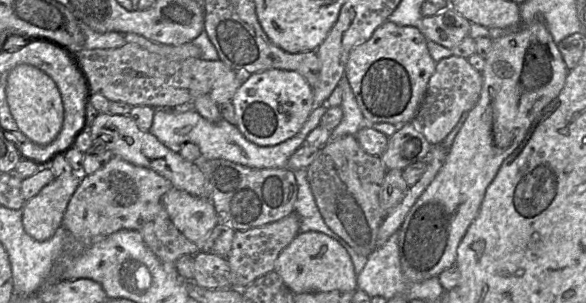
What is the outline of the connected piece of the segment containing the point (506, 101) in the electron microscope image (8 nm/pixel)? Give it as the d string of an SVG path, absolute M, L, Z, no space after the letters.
M540 19L525 25L516 33L493 40L481 71L483 85L479 99L468 112L463 126L447 152L442 168L411 207L398 230L401 268L408 281L417 283L438 277L455 265L457 248L479 213L487 187L495 178L503 161L523 141L543 109L558 96L564 87L568 71L557 44Z

